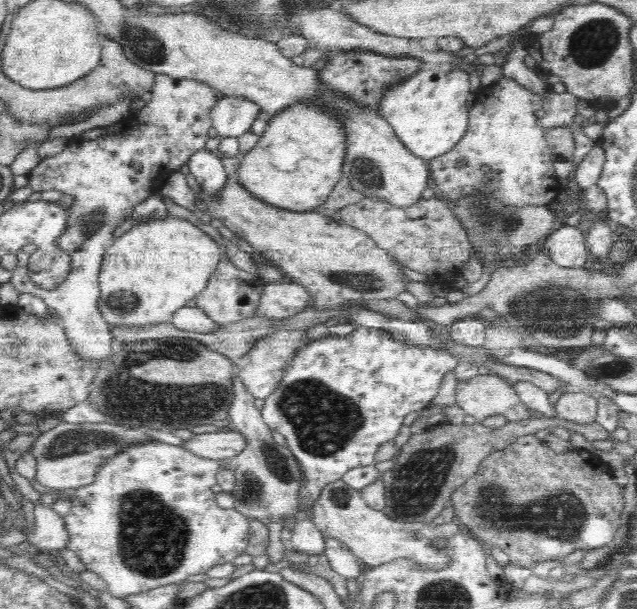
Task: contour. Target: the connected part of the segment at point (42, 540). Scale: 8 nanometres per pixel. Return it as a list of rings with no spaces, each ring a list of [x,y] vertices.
[[[37,503],[34,506],[35,527],[27,535],[30,550],[56,554],[58,549],[64,548],[69,540],[65,530],[63,517],[51,507]]]

